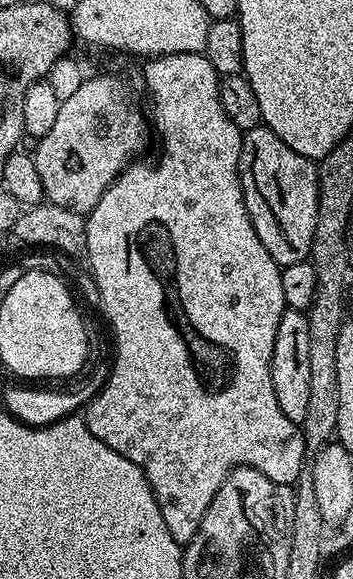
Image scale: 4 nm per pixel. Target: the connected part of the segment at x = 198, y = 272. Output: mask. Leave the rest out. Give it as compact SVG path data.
M176 53L175 55L155 55L145 60L146 68L143 69L142 75L146 78L146 87L150 90L150 99L154 102L154 119L152 115L152 123L162 134L162 151L163 155L159 157L158 164L155 167L149 167L143 161L135 161L130 164L126 170L114 178L112 185L108 185L108 189L104 189L104 193L100 197L100 201L96 201L96 205L85 216L87 227L87 253L85 262L90 262L90 275L94 278L94 283L98 286L98 299L102 302L102 311L106 314L106 319L110 322L110 327L114 330L114 368L110 371L110 376L106 379L106 384L102 387L102 392L91 401L86 407L84 418L88 429L100 441L104 441L104 445L108 445L112 449L116 449L116 453L120 453L124 457L128 457L128 461L133 463L142 470L144 477L150 482L152 493L156 497L156 501L160 505L160 517L164 517L164 525L168 525L168 533L172 533L172 541L176 541L180 545L190 543L192 537L200 529L200 521L204 517L204 513L208 509L210 499L218 490L220 485L226 479L229 471L233 471L235 467L251 467L260 473L264 473L264 477L268 477L277 483L287 485L297 484L298 479L304 474L302 462L307 462L308 452L306 449L306 439L302 436L301 426L292 421L288 421L288 417L284 417L284 413L280 413L280 405L276 402L276 389L272 389L272 373L270 372L270 362L272 361L272 349L276 345L276 329L280 325L280 317L287 311L286 298L284 297L284 285L282 284L282 268L279 267L276 261L272 261L272 257L268 253L268 249L264 249L264 245L260 245L260 237L256 237L256 229L252 229L252 221L248 217L248 209L244 201L244 193L242 192L242 179L238 175L238 162L240 161L240 149L242 148L242 133L236 125L232 125L232 121L228 121L228 113L224 113L224 105L220 105L220 89L218 81L220 76L216 73L216 69L212 69L212 61L208 61L208 57L204 53Z

